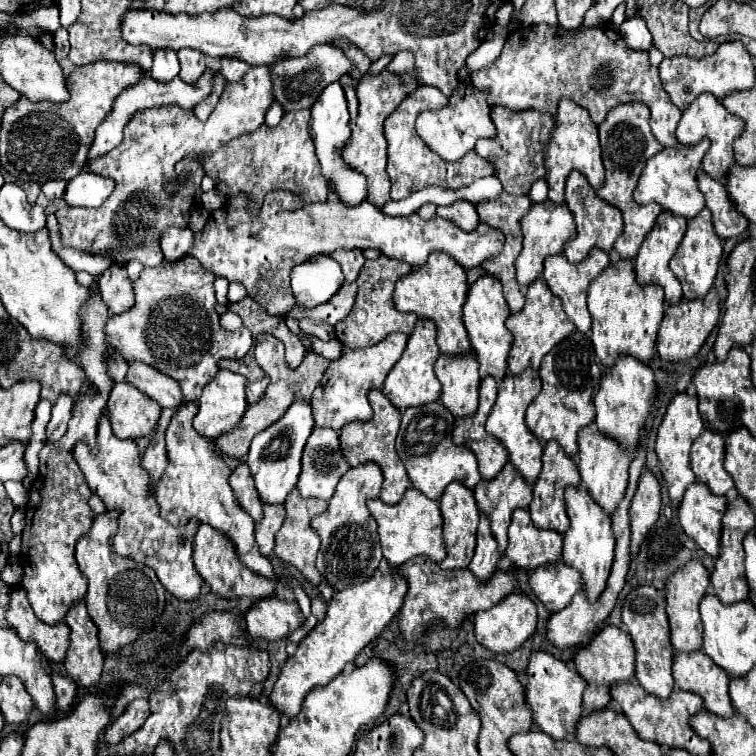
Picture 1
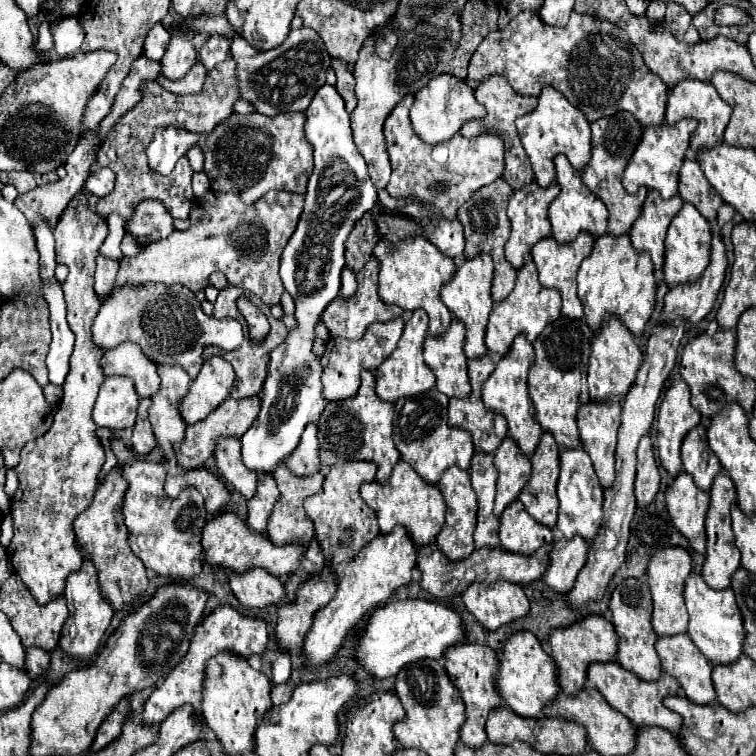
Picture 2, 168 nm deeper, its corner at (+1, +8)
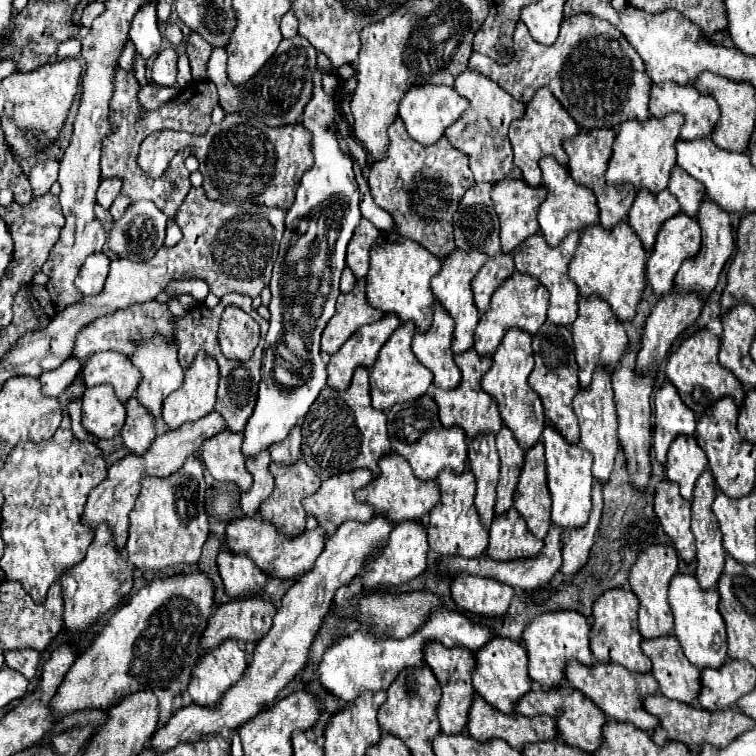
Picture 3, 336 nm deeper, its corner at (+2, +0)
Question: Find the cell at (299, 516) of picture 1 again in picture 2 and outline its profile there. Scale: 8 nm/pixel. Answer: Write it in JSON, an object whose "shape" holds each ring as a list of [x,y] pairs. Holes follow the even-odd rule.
{"shape":[[[279,463],[277,469],[273,471],[273,477],[277,481],[281,497],[277,499],[277,503],[273,507],[273,513],[271,513],[269,521],[267,521],[267,535],[269,535],[271,543],[275,543],[275,545],[299,543],[303,547],[309,547],[309,541],[311,541],[315,529],[313,529],[313,521],[307,517],[307,513],[303,509],[303,501],[307,497],[315,495],[317,491],[321,491],[321,487],[323,487],[323,473],[315,473],[315,475],[309,475],[309,477],[297,477],[297,475],[293,475],[285,467],[285,463]]]}

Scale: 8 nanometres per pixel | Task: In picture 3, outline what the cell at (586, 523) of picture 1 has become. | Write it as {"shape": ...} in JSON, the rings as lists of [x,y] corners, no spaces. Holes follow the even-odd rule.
{"shape":[[[546,425],[542,439],[546,447],[546,473],[552,497],[552,523],[560,529],[584,527],[584,523],[588,523],[588,515],[592,509],[592,455],[578,445],[566,443],[564,437],[560,437],[560,433],[552,425]]]}

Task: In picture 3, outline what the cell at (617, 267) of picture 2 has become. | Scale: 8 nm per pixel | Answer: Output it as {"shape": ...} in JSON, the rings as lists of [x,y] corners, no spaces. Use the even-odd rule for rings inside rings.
{"shape":[[[618,223],[610,231],[600,227],[600,225],[588,227],[582,231],[580,247],[578,247],[578,251],[570,263],[570,279],[576,283],[582,299],[596,295],[612,307],[614,315],[620,321],[632,321],[636,317],[636,307],[640,305],[644,289],[646,289],[646,251],[644,251],[640,239],[636,237],[636,233],[632,231],[632,227],[628,227],[628,223]]]}

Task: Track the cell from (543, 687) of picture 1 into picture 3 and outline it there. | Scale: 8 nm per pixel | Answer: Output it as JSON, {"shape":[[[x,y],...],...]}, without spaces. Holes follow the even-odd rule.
{"shape":[[[494,637],[488,641],[478,653],[476,653],[476,671],[472,675],[474,689],[484,701],[488,701],[498,711],[504,711],[506,715],[512,715],[516,711],[516,703],[532,691],[532,679],[528,675],[528,653],[526,649],[506,637]]]}

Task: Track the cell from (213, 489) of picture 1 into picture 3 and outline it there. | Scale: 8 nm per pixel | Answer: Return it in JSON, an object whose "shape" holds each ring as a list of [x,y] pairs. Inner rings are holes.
{"shape":[[[154,337],[154,339],[142,341],[142,343],[138,343],[136,353],[132,355],[132,363],[142,373],[142,383],[136,389],[136,399],[152,413],[152,417],[156,421],[160,421],[160,407],[162,407],[164,399],[172,391],[176,391],[176,387],[180,387],[180,383],[184,383],[184,369],[178,363],[176,347],[172,347],[170,343],[166,343],[162,337]]]}

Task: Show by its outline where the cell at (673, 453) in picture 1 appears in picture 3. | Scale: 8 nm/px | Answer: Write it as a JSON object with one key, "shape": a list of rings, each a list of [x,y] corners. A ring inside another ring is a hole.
{"shape":[[[666,381],[654,395],[654,435],[652,435],[654,453],[662,465],[666,463],[668,447],[674,443],[674,439],[678,435],[694,435],[696,423],[698,419],[694,411],[688,411],[676,387],[672,387],[672,383]]]}

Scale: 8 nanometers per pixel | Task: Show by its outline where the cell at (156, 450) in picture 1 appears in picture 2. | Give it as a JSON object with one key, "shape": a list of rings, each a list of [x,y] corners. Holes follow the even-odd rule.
{"shape":[[[141,399],[139,407],[137,407],[137,421],[135,421],[133,435],[131,435],[131,447],[141,457],[147,455],[157,445],[151,423],[147,419],[147,409],[149,409],[149,405],[145,403],[145,399]]]}

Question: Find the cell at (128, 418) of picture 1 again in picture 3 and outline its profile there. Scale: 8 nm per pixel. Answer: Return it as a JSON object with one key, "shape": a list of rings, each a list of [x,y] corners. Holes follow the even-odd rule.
{"shape":[[[108,385],[86,389],[82,399],[82,425],[98,439],[112,439],[124,427],[126,407]]]}

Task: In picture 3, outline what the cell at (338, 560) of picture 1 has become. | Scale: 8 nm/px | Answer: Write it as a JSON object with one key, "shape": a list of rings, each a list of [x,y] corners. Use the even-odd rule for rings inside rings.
{"shape":[[[354,469],[354,471],[350,471],[350,473],[342,473],[342,475],[328,477],[326,481],[322,481],[322,487],[320,487],[314,495],[310,495],[310,497],[304,499],[304,511],[306,511],[308,515],[312,515],[312,517],[318,519],[318,525],[324,529],[326,539],[328,539],[330,535],[334,535],[336,529],[338,529],[344,521],[348,521],[348,519],[362,521],[362,523],[372,521],[374,509],[368,507],[368,505],[364,505],[364,503],[358,503],[358,501],[354,499],[354,491],[356,491],[358,487],[368,485],[370,481],[372,481],[372,473],[370,473],[368,469]]]}

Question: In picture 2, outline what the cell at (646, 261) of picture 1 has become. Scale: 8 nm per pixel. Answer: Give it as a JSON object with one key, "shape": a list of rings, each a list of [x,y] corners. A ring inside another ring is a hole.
{"shape":[[[649,191],[643,203],[639,219],[631,227],[631,243],[639,251],[647,251],[655,269],[663,267],[663,251],[665,251],[665,231],[671,219],[679,213],[683,199],[675,195],[673,199],[661,199],[657,191]]]}

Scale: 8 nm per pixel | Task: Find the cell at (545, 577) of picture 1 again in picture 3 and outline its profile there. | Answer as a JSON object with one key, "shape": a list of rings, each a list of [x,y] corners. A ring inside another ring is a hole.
{"shape":[[[596,483],[592,491],[592,513],[584,527],[562,531],[562,567],[560,573],[564,577],[576,575],[588,561],[590,549],[594,545],[594,537],[602,517],[602,487]]]}

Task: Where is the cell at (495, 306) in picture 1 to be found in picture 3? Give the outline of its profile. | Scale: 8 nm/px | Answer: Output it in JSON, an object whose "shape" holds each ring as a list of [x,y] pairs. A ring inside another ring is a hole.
{"shape":[[[454,249],[442,263],[442,271],[432,279],[432,291],[436,295],[436,299],[440,301],[440,305],[452,315],[452,319],[456,321],[456,329],[454,329],[454,339],[452,339],[452,351],[456,355],[472,349],[474,343],[474,331],[476,331],[476,323],[480,321],[480,313],[478,307],[474,305],[472,299],[472,279],[476,277],[476,271],[480,271],[480,267],[484,265],[488,257],[480,251],[460,251]]]}

